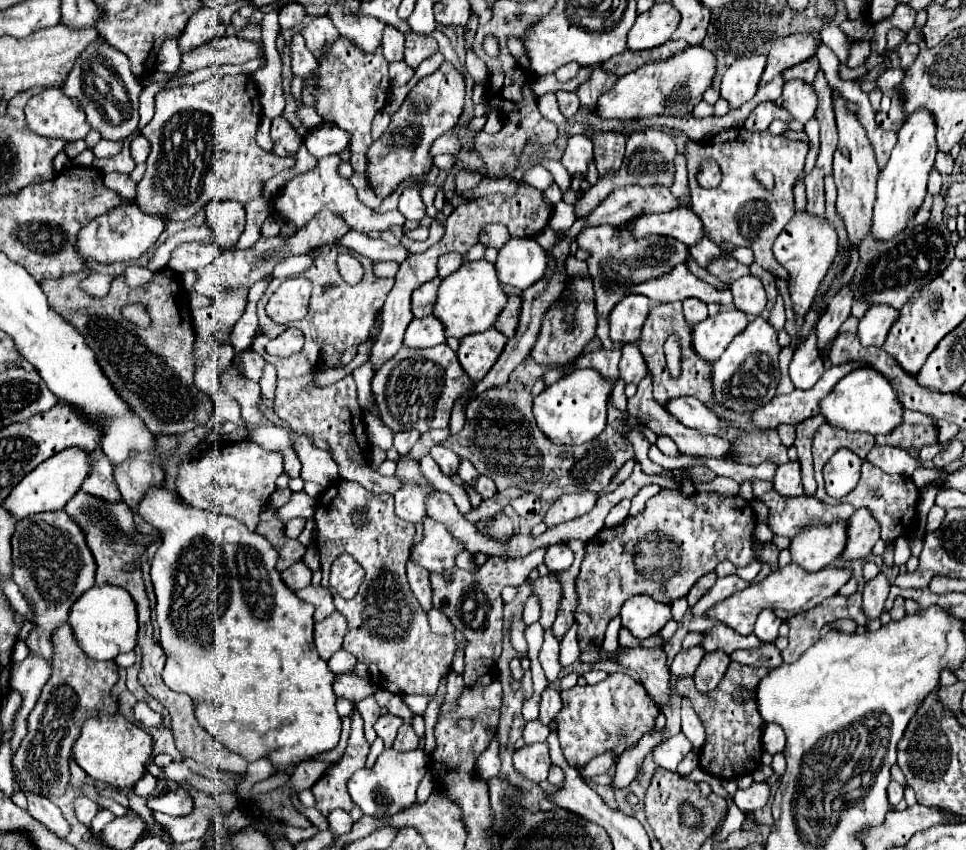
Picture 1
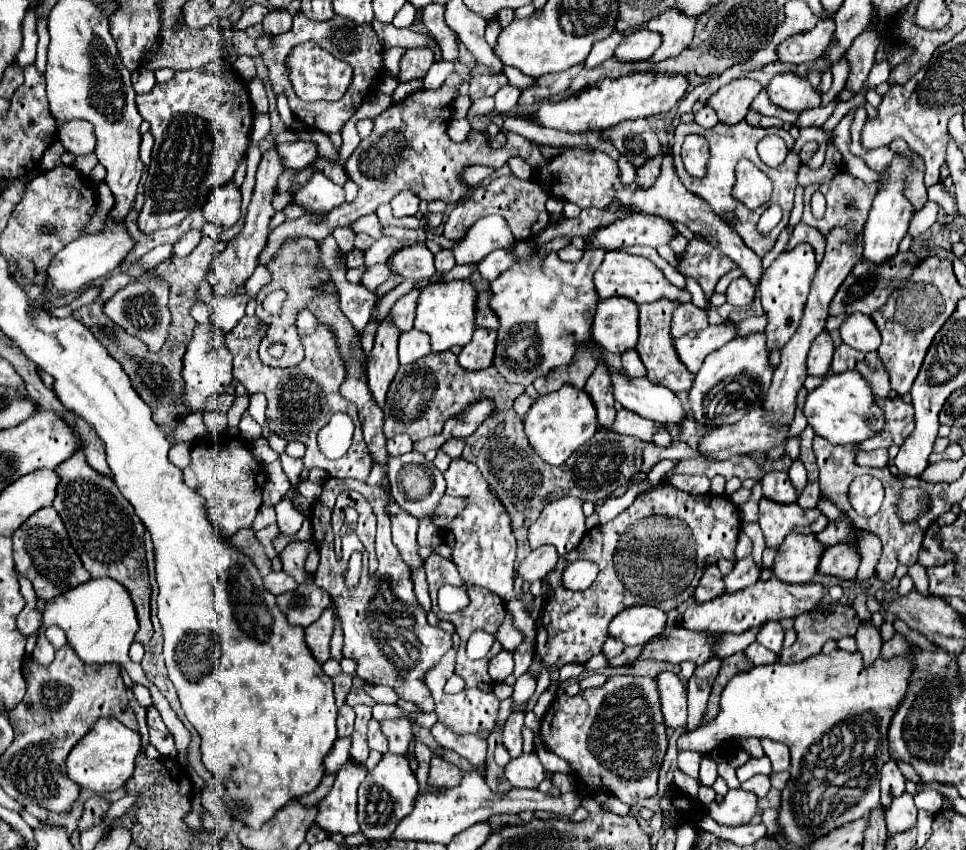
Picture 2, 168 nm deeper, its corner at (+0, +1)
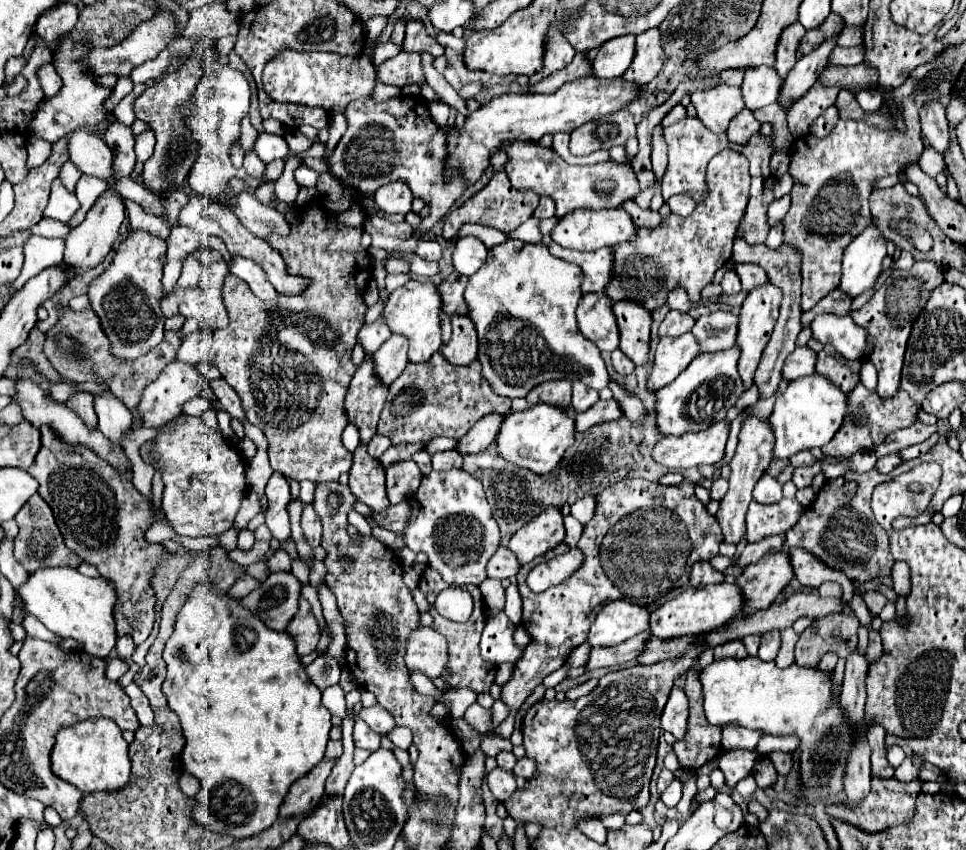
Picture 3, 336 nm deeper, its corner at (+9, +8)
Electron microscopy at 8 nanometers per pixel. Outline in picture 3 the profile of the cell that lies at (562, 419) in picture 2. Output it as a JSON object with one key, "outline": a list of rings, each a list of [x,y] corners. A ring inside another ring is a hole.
{"outline":[[[535,405],[521,413],[509,413],[503,419],[501,429],[497,433],[497,453],[505,461],[529,469],[535,475],[551,473],[565,449],[573,443],[573,417],[565,409],[555,409],[553,405]]]}

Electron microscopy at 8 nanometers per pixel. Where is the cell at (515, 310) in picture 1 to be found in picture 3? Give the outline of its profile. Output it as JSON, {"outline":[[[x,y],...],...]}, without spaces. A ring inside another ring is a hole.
{"outline":[[[455,271],[437,287],[441,295],[441,311],[447,315],[467,315],[463,291],[467,285],[467,277],[457,275]]]}

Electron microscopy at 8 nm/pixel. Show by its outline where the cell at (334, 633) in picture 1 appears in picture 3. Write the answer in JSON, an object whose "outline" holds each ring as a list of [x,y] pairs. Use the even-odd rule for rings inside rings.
{"outline":[[[299,597],[299,611],[289,621],[285,631],[295,641],[295,651],[299,655],[309,655],[315,651],[321,633],[319,633],[319,623],[317,623],[315,615],[311,613],[311,605],[307,603],[307,599]]]}

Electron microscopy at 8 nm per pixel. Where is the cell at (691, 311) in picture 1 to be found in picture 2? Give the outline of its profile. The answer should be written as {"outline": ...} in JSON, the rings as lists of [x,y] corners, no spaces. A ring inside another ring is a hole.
{"outline":[[[680,304],[672,318],[672,336],[678,338],[688,332],[696,332],[708,326],[708,314],[694,304]]]}

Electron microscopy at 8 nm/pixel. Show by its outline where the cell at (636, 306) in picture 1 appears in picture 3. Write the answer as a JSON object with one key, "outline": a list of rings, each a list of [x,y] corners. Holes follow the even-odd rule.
{"outline":[[[585,293],[577,305],[577,323],[583,337],[593,341],[599,351],[615,351],[617,321],[613,321],[611,301],[603,293]]]}

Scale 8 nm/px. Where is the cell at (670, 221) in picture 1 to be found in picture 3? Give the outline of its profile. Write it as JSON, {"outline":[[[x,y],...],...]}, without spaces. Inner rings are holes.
{"outline":[[[621,207],[603,209],[603,211],[575,209],[575,211],[563,215],[559,219],[559,223],[551,229],[551,239],[561,247],[569,247],[569,249],[577,249],[577,251],[597,251],[601,247],[611,247],[611,245],[633,239],[633,233],[635,233],[635,223],[627,215],[627,211],[623,211]]]}

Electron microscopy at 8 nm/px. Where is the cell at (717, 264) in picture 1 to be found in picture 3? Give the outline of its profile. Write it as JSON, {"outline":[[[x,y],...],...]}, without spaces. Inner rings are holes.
{"outline":[[[731,149],[721,151],[707,165],[707,197],[695,207],[689,217],[667,215],[659,227],[637,227],[633,241],[611,247],[613,249],[613,275],[605,287],[605,295],[615,301],[635,301],[649,313],[655,313],[667,305],[669,291],[683,287],[689,301],[695,305],[701,299],[705,285],[713,281],[713,275],[731,259],[731,247],[739,221],[749,201],[749,165],[741,153]]]}

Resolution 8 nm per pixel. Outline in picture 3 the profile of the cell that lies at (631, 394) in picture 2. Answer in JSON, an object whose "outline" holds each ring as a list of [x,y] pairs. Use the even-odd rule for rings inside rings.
{"outline":[[[505,241],[489,249],[485,265],[477,271],[477,275],[471,275],[467,281],[465,303],[469,307],[469,319],[475,323],[479,337],[479,361],[483,365],[481,377],[491,385],[493,393],[517,399],[525,397],[525,393],[533,387],[553,379],[579,379],[595,391],[601,391],[611,383],[599,349],[581,335],[575,321],[577,301],[583,295],[579,289],[581,281],[581,269],[553,257],[545,245]]]}

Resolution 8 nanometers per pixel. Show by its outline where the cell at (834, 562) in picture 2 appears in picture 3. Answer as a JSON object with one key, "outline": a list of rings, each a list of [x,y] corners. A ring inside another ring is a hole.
{"outline":[[[789,547],[787,553],[789,553],[789,563],[793,567],[793,573],[803,587],[819,589],[821,583],[835,581],[841,585],[845,593],[845,601],[849,601],[855,595],[855,587],[843,573],[837,573],[835,569],[825,569],[825,565],[821,565],[821,561],[817,561],[811,553],[805,553],[803,549],[793,549],[793,547]]]}

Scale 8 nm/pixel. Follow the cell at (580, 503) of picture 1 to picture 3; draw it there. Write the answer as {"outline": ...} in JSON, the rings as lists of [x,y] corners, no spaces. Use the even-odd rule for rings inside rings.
{"outline":[[[549,507],[545,513],[537,515],[537,519],[529,521],[525,529],[519,529],[511,537],[507,547],[515,553],[519,565],[527,565],[535,557],[563,543],[563,537],[565,537],[563,515],[557,507]]]}

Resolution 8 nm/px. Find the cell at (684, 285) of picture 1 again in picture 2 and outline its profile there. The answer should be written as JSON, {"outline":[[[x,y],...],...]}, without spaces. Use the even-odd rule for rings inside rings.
{"outline":[[[624,250],[606,252],[602,266],[594,274],[594,284],[596,284],[598,296],[602,300],[613,296],[626,296],[638,304],[651,303],[654,300],[660,300],[660,298],[668,298],[668,300],[678,302],[690,302],[692,300],[692,296],[686,288],[676,288],[674,284],[670,284],[666,280],[666,276],[662,274],[662,270],[658,270],[648,258],[634,256],[634,254],[628,254]]]}

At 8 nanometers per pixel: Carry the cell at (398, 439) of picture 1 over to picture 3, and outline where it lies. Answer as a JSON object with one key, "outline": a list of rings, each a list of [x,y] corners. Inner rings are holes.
{"outline":[[[375,435],[373,441],[367,445],[367,453],[369,453],[373,459],[379,459],[387,447],[389,447],[389,439],[387,439],[387,437],[381,437],[381,435]]]}

